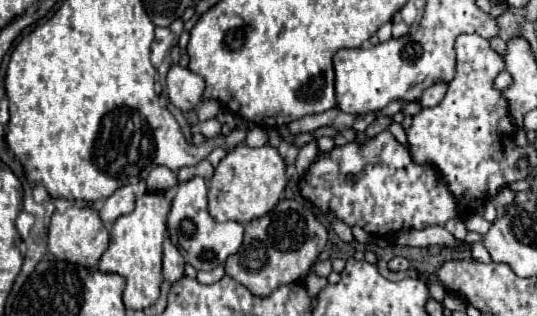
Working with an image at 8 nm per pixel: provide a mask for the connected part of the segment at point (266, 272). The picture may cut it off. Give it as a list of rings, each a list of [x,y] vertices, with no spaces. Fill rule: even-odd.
[[[283,198],[269,214],[245,224],[245,238],[241,250],[225,262],[225,274],[241,282],[257,296],[271,294],[281,284],[303,280],[319,252],[327,244],[327,228],[301,202]]]

